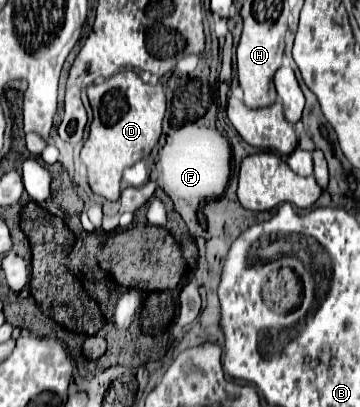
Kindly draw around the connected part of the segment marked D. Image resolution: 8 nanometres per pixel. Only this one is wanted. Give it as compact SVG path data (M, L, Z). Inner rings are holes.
M125 70L113 78L89 86L87 98L93 108L93 122L89 136L81 148L81 162L87 166L91 190L115 202L121 196L123 170L145 158L161 136L161 122L165 116L165 90L161 84L147 84L135 72Z

